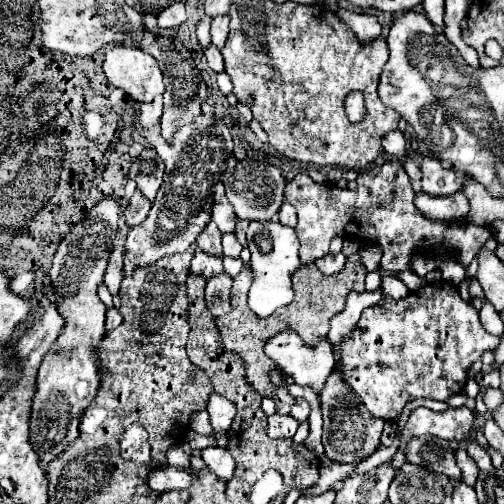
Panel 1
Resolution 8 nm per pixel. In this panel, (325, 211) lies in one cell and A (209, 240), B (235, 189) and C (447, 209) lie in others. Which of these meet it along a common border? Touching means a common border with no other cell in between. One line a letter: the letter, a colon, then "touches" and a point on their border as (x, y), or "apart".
A: apart
B: touches (283, 191)
C: touches (432, 219)

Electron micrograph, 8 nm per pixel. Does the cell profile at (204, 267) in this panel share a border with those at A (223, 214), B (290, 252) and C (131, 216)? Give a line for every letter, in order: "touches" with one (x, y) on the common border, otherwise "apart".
A: apart
B: apart
C: apart

